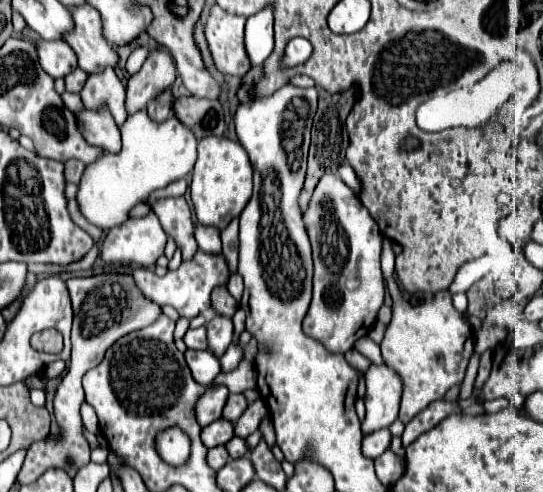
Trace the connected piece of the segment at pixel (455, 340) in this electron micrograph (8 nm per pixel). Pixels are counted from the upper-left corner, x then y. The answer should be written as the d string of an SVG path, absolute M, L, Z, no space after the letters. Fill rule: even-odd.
M384 270L384 276L394 298L394 316L380 348L384 364L402 378L404 390L398 420L408 424L420 410L442 400L452 386L458 386L464 380L468 362L474 354L474 332L466 322L466 316L452 306L452 294L448 290L440 290L426 302L412 306L402 298L392 272Z

